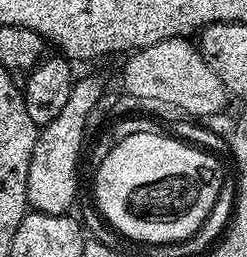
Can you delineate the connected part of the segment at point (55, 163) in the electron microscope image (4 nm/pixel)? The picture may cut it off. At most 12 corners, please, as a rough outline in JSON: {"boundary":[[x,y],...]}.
{"boundary":[[76,79],[39,128],[27,179],[34,211],[72,211],[86,116],[101,81]]}

